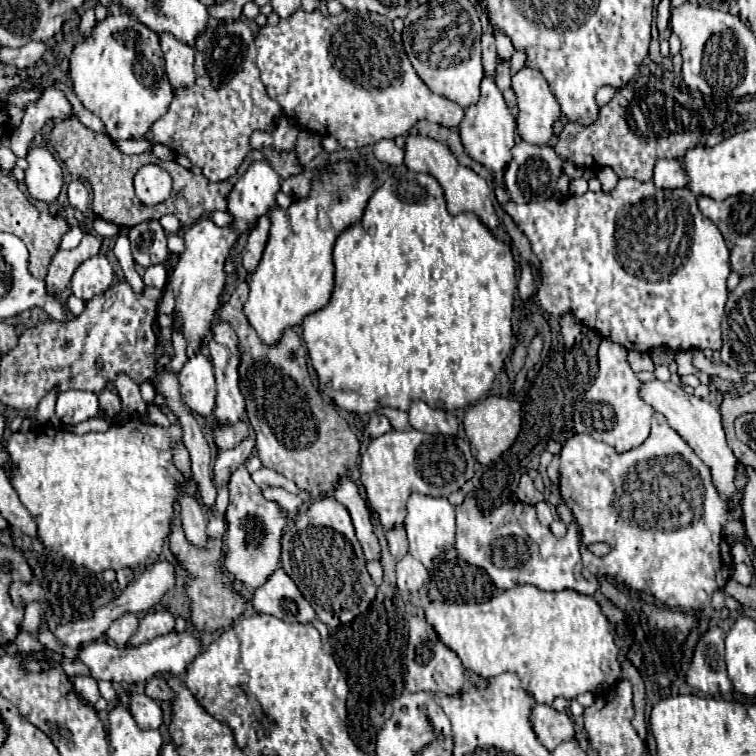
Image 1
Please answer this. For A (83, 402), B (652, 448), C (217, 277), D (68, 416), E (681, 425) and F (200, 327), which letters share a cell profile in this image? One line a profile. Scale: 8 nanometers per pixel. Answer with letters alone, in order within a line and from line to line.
A D
B
C F
E

